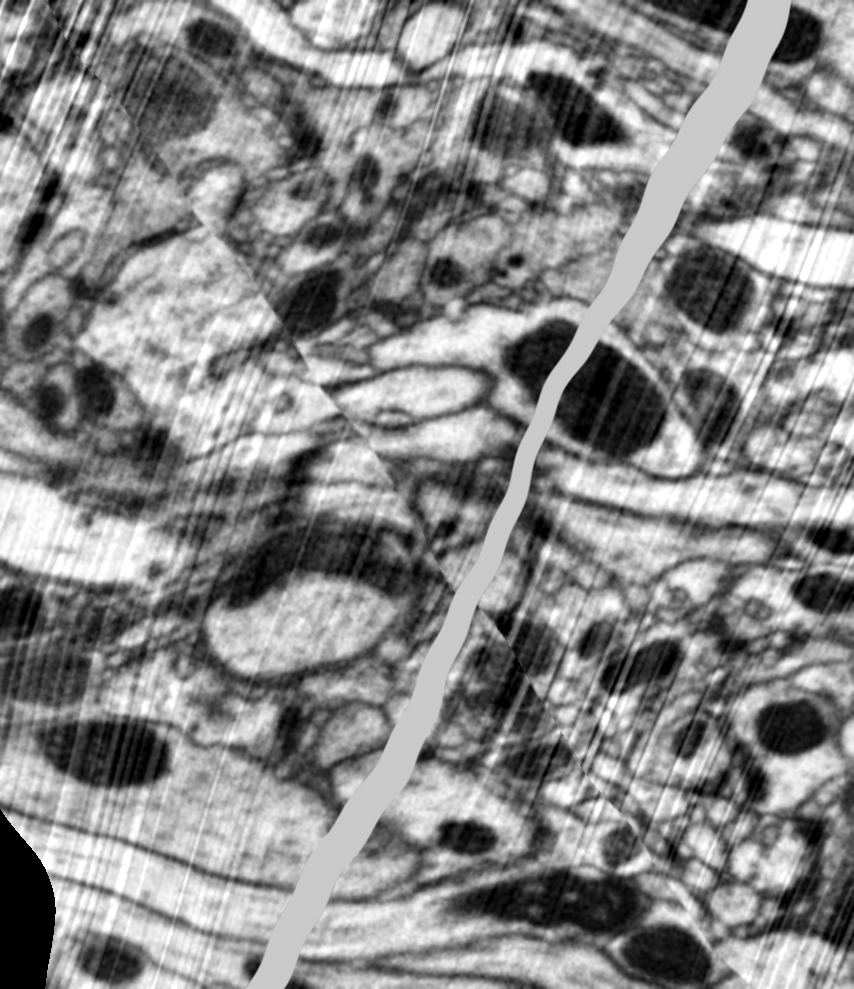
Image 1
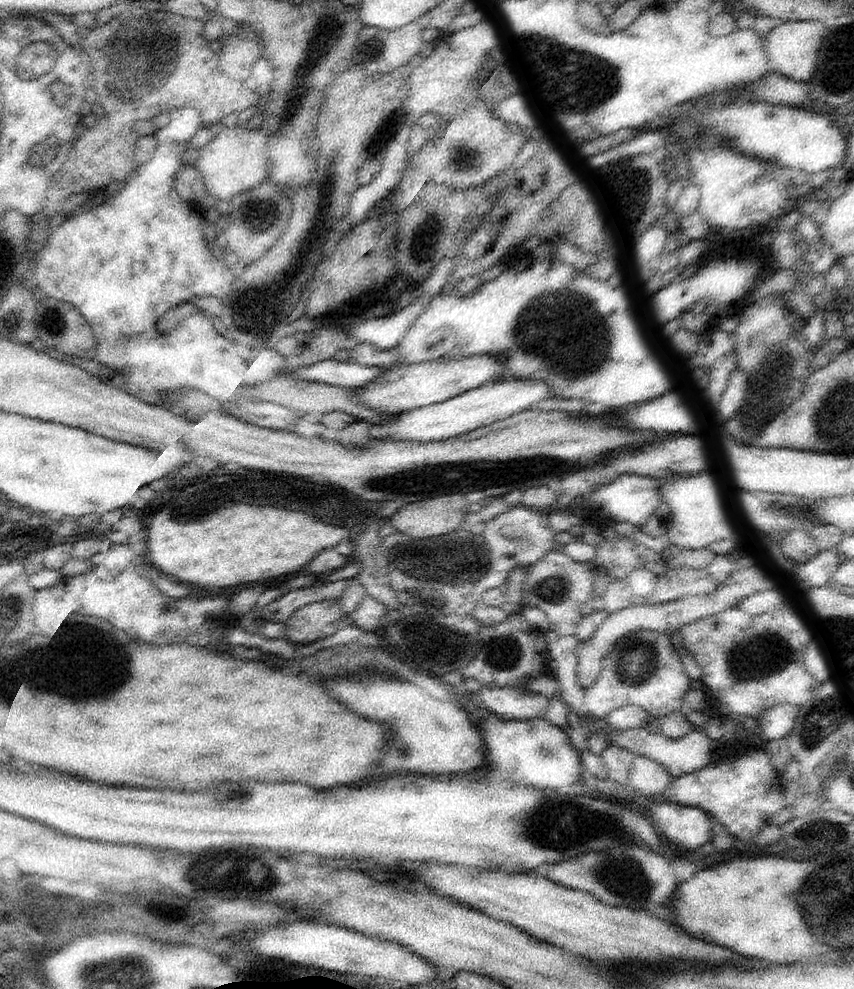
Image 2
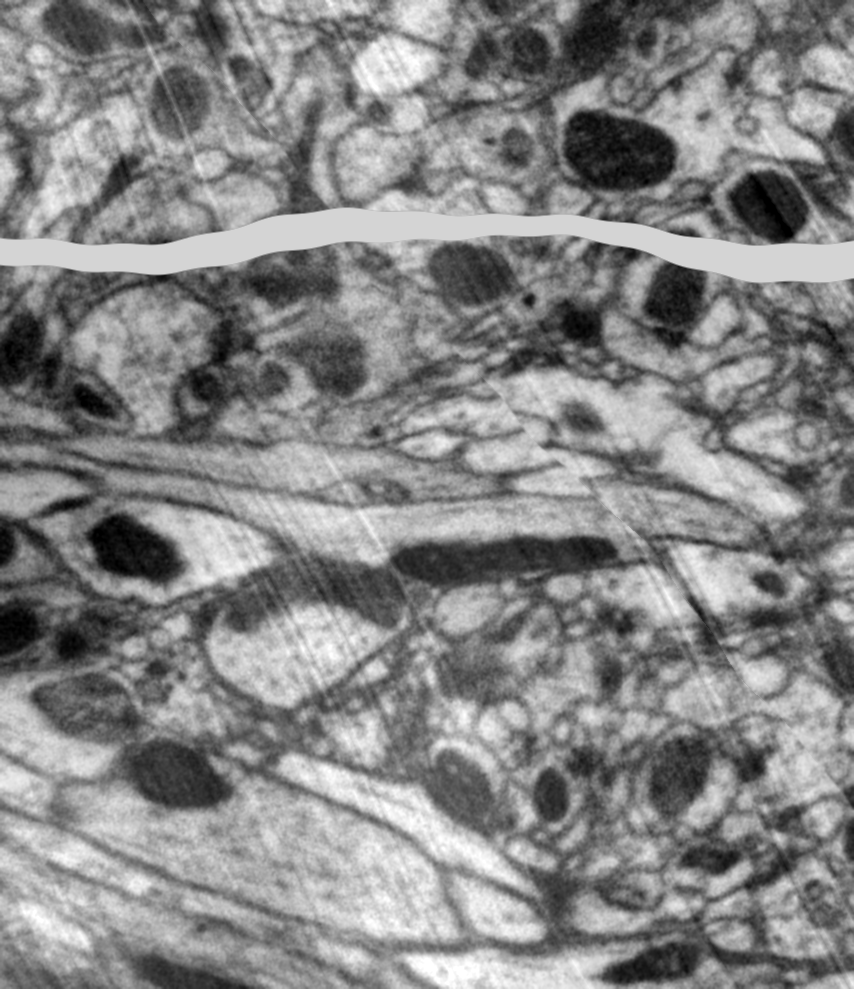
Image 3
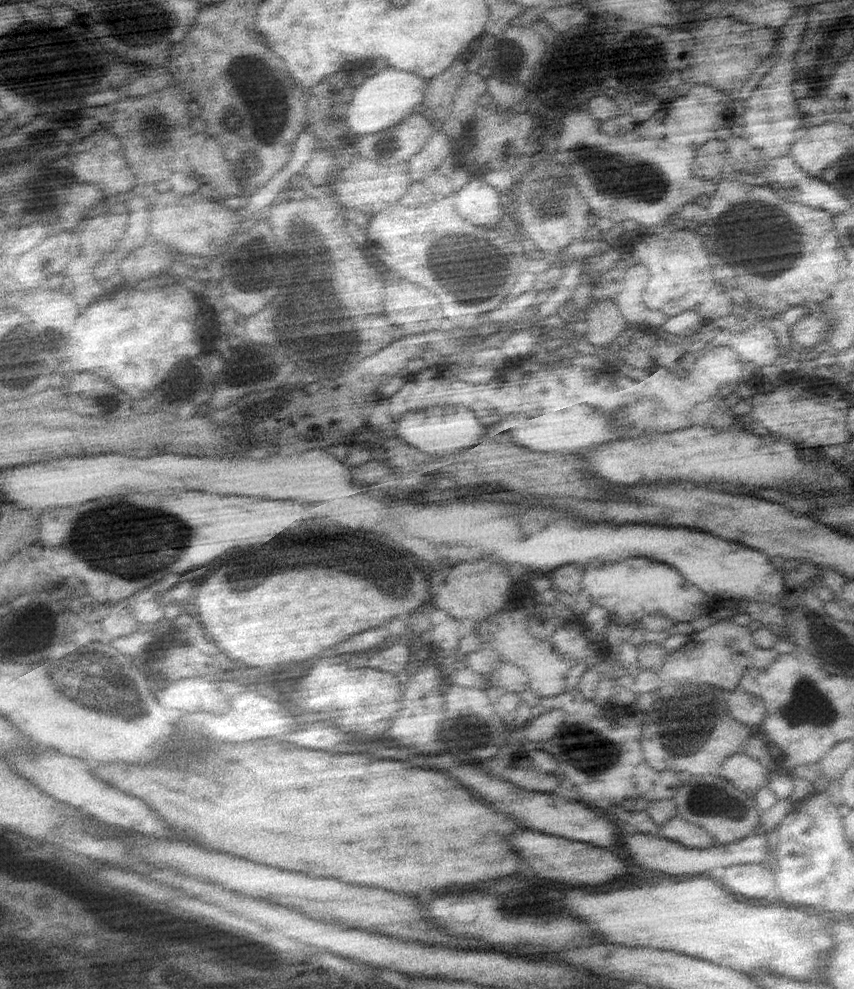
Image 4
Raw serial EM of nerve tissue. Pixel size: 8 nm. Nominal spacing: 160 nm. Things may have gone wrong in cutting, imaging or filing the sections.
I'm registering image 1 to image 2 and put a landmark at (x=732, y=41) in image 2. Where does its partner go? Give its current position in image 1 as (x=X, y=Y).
(x=807, y=172)

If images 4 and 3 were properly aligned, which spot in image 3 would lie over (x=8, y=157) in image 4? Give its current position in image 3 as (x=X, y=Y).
(x=38, y=122)

